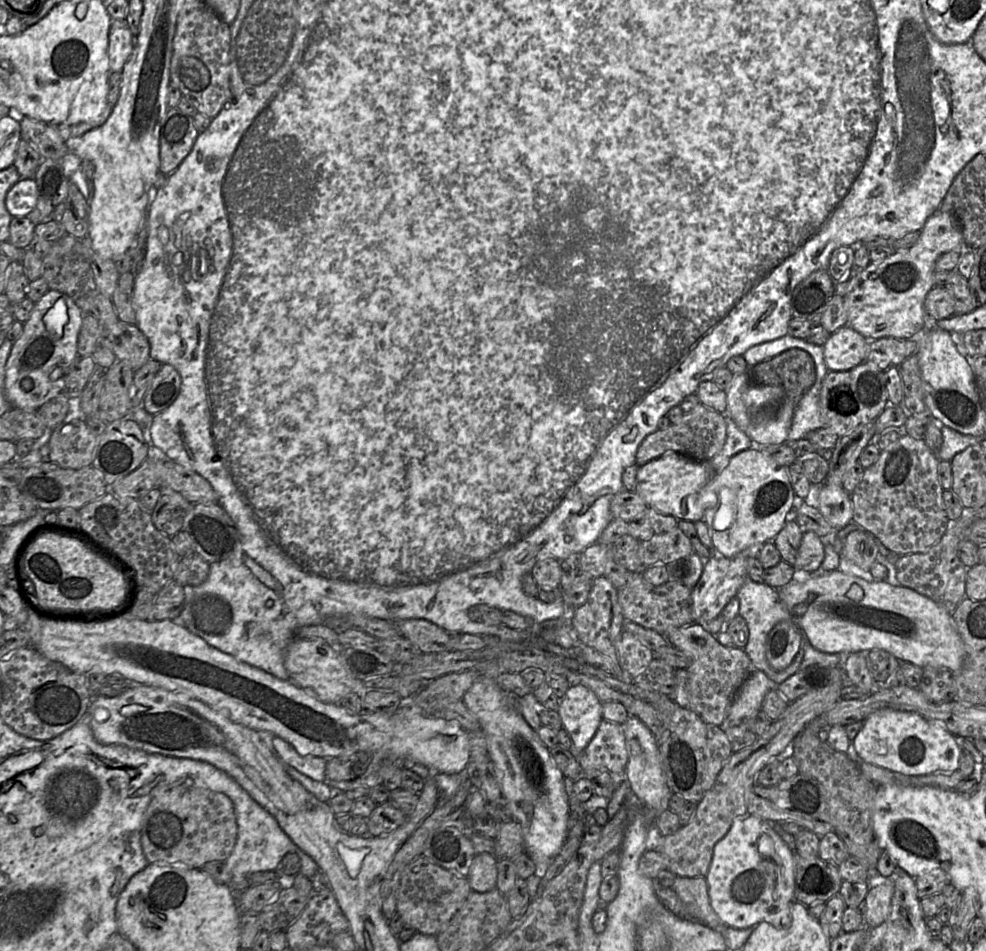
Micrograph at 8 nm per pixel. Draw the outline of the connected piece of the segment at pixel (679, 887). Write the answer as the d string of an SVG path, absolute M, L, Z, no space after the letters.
M676 877L671 887L685 906L685 917L725 934L728 926L724 924L710 905L708 885L705 877Z

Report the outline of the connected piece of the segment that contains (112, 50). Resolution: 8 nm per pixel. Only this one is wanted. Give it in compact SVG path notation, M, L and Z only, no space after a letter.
M111 20L108 36L108 59L110 72L122 72L135 48L135 37L125 20Z

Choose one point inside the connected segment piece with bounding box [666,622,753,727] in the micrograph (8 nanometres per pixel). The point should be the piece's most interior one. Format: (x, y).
(715, 673)

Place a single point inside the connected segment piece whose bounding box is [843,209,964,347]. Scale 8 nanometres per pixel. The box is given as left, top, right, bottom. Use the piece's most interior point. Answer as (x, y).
(887, 299)

